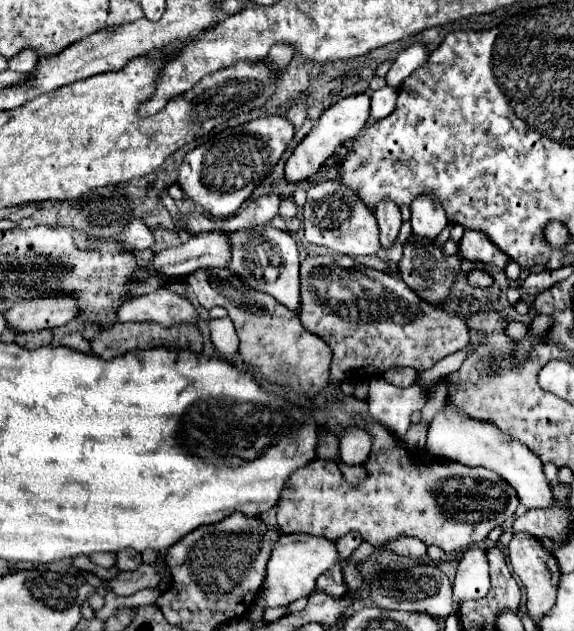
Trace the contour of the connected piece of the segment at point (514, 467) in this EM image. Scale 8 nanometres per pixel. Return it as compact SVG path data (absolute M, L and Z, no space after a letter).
M446 402L446 406L430 422L426 450L436 458L448 458L466 466L484 466L494 470L508 484L512 484L518 500L526 508L548 508L554 502L550 484L546 482L542 472L540 458L524 448L524 444L520 444L518 440L512 440L512 436L508 436L506 432L500 432L494 424L462 418L460 412L456 412L456 404Z

